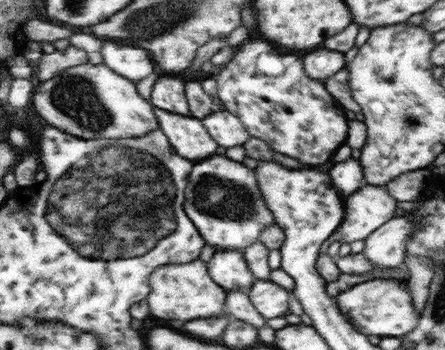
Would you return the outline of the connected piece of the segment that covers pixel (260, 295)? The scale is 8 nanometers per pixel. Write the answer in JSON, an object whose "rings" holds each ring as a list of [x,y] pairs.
{"rings":[[[257,281],[250,290],[253,304],[267,318],[279,318],[288,314],[291,298],[293,292],[271,281]]]}

